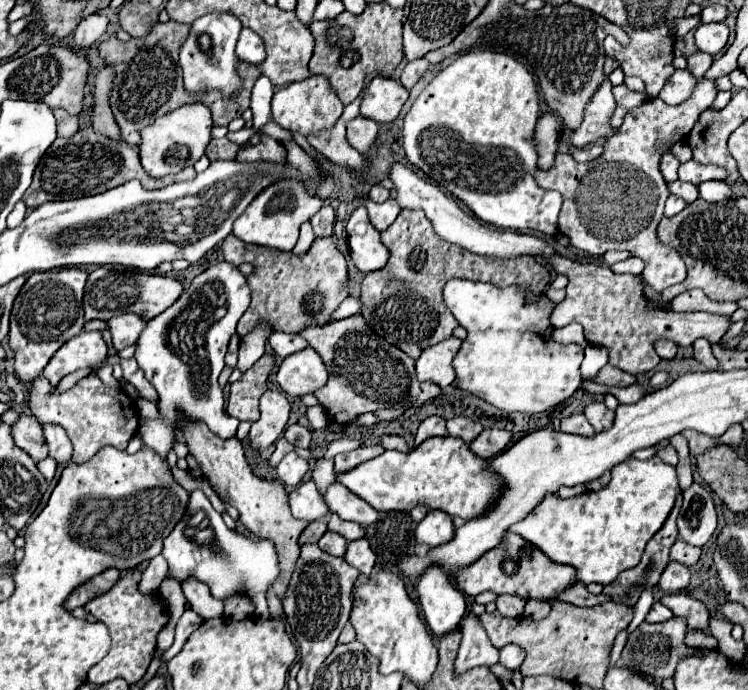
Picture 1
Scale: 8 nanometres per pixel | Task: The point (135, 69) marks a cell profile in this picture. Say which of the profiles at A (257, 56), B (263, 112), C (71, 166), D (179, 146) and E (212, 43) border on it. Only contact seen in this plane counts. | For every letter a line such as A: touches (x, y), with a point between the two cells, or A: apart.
A: touches (248, 63)
B: touches (251, 89)
C: touches (129, 143)
D: touches (155, 119)
E: touches (209, 90)

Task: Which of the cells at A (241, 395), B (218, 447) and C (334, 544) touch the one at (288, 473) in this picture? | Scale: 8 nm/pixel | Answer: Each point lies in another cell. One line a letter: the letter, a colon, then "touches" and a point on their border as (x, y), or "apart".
A: apart
B: touches (282, 483)
C: apart

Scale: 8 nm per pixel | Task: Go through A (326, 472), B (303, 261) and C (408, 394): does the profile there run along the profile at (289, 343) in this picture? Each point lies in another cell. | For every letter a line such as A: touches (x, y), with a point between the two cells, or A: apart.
A: apart
B: touches (286, 332)
C: touches (304, 338)

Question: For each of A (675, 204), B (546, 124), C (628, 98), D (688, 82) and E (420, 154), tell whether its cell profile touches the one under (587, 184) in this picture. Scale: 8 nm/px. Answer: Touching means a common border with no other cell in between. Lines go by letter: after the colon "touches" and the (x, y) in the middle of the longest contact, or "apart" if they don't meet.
A: touches (664, 204)
B: touches (551, 165)
C: touches (630, 110)
D: touches (680, 102)
E: touches (553, 190)

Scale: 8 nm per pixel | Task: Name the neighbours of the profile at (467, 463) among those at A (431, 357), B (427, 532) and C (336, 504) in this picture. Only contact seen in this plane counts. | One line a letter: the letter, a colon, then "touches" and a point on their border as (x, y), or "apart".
A: apart
B: touches (442, 510)
C: touches (358, 496)

